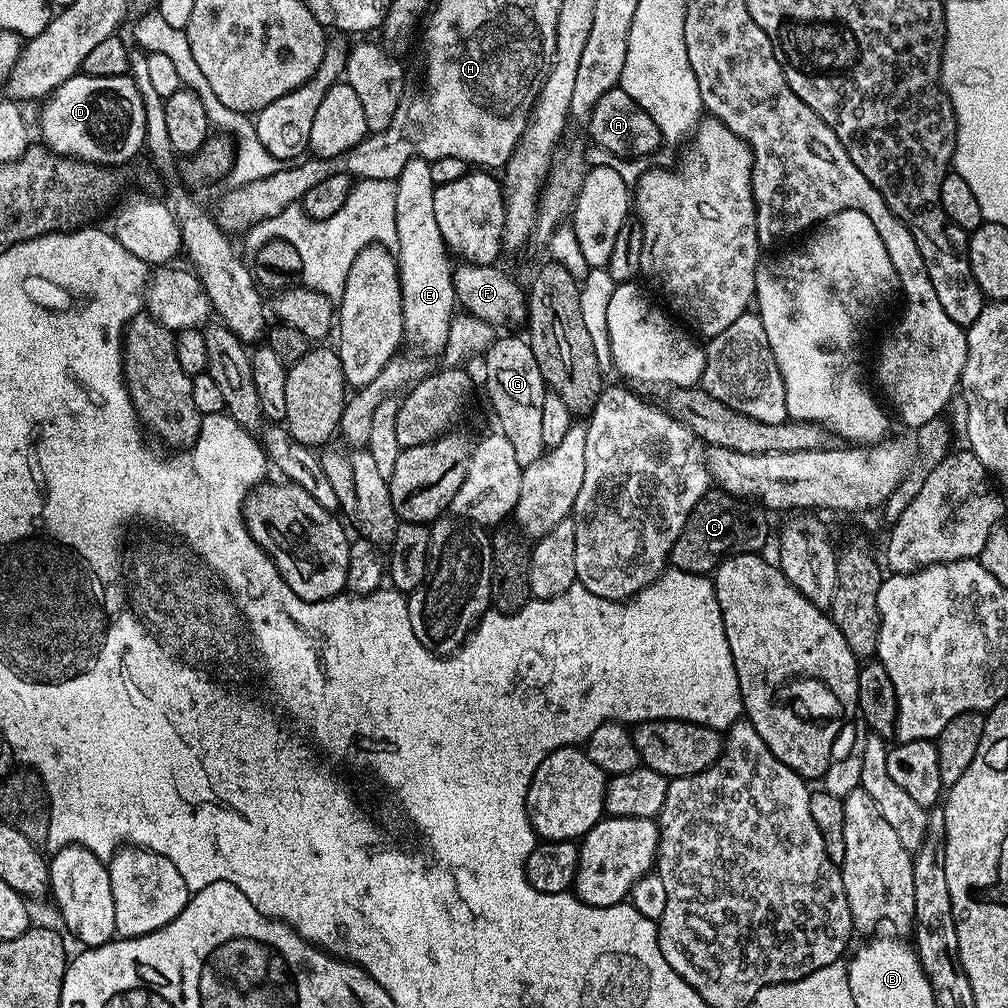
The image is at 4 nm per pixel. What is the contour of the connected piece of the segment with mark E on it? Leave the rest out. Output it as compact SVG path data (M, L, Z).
M421 158L413 159L405 159L402 174L398 174L395 181L397 242L394 255L400 270L404 334L409 345L412 343L424 352L440 354L448 341L450 326L458 308L452 281L454 266L450 261L448 246L442 238L442 230L438 230L438 218L434 218L436 184L430 178L430 163Z

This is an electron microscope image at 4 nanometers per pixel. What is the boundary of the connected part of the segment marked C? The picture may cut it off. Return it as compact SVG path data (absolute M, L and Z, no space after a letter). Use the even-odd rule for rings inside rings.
M710 490L698 502L698 506L694 506L690 518L686 518L686 526L672 547L671 567L683 572L708 574L733 549L736 552L763 553L764 543L768 540L767 515L769 513L763 504L737 499L729 492Z

